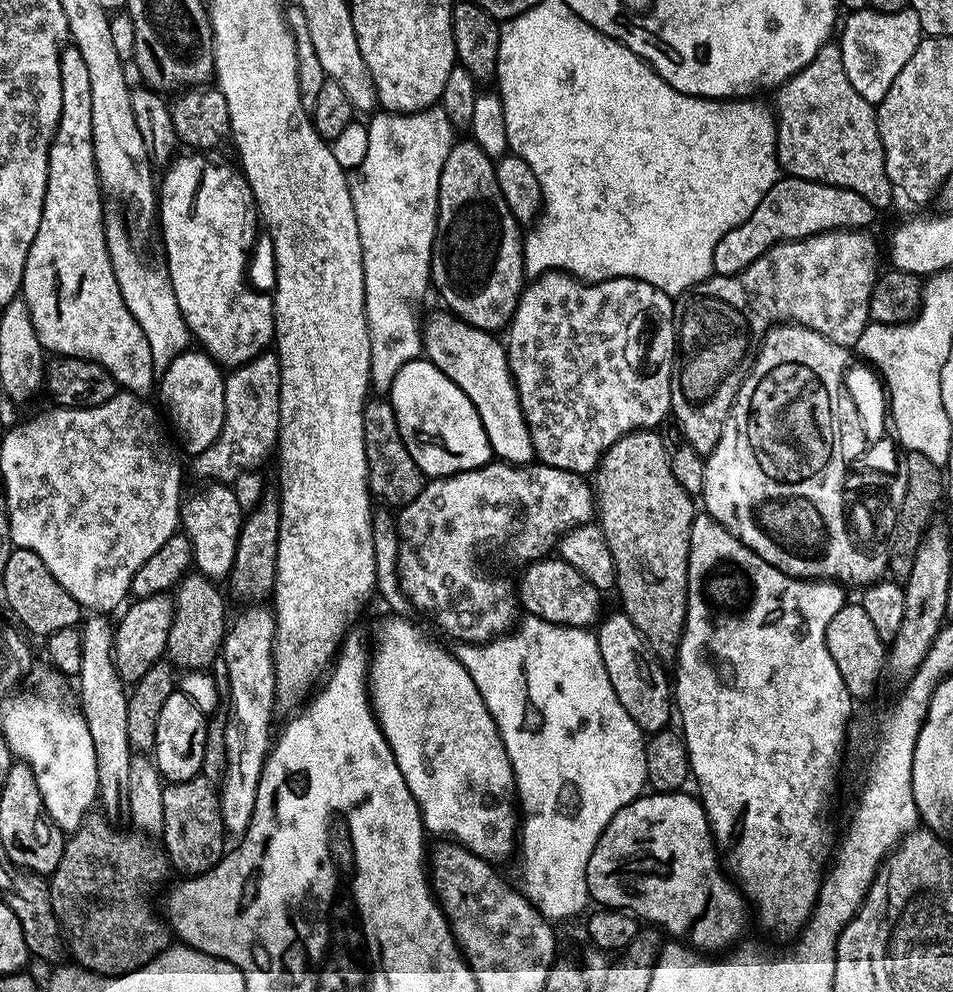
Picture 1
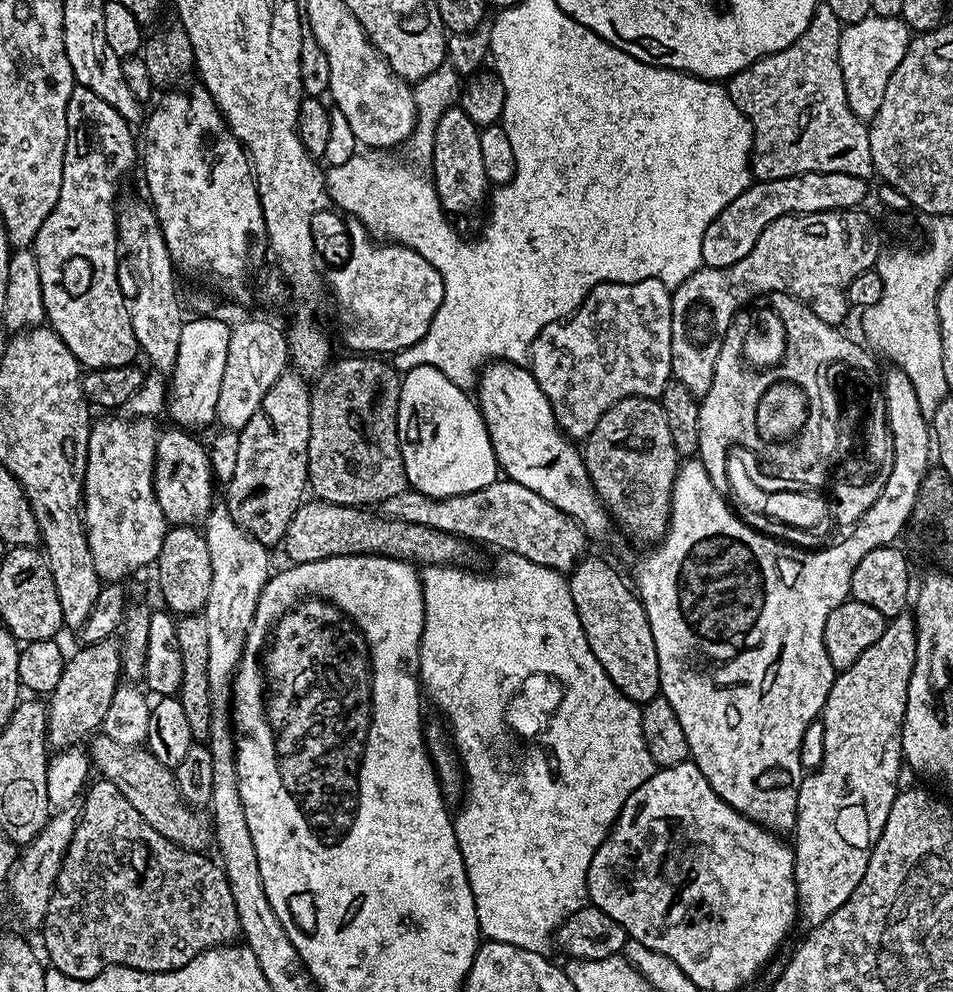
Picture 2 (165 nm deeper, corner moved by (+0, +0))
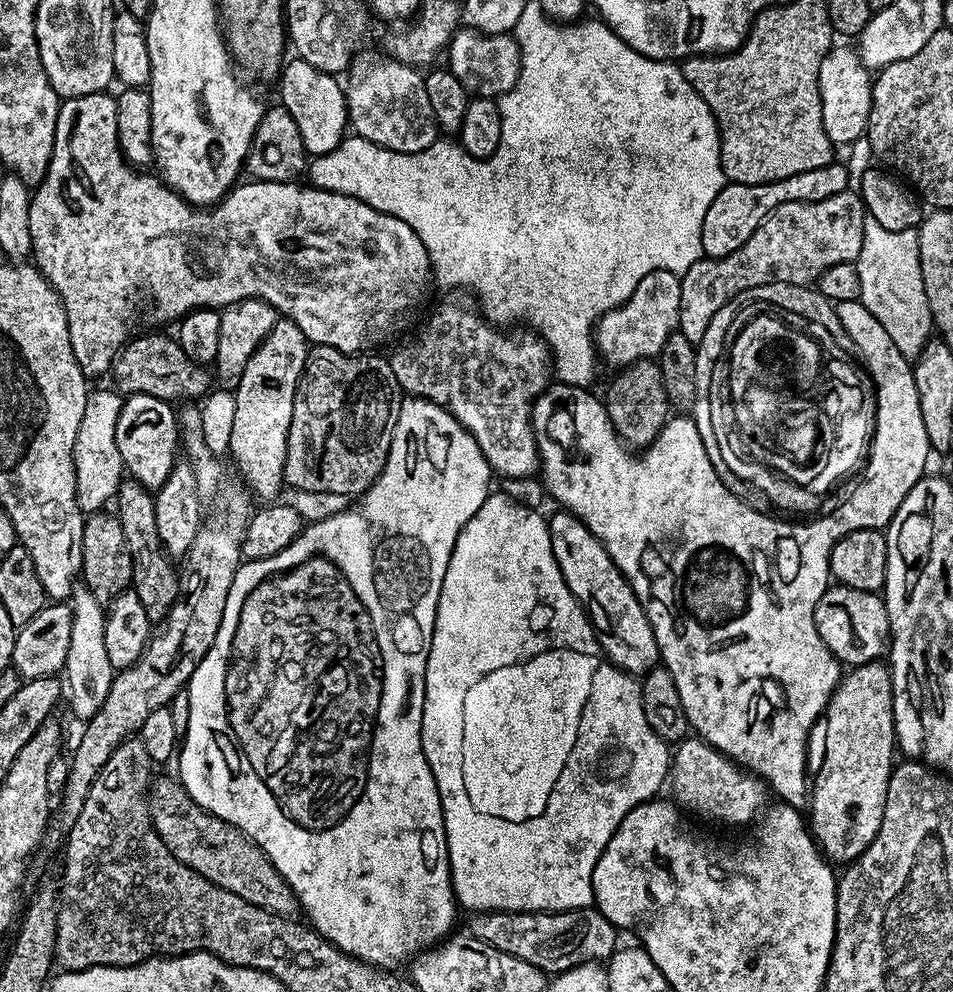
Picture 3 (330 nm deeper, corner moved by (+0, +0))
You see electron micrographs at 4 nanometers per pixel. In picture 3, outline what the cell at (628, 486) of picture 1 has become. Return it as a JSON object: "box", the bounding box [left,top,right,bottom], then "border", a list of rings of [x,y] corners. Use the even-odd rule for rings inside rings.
{"box":[603,359,670,450],"border":[[[655,359],[639,360],[615,373],[608,393],[603,393],[604,409],[608,412],[614,430],[625,445],[643,450],[658,438],[664,424],[670,419],[668,395],[662,386],[662,370]]]}

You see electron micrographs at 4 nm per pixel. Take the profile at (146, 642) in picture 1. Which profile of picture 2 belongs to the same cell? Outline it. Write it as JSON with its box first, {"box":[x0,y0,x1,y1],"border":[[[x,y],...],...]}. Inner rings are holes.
{"box":[46,639,122,750],"border":[[[115,639],[100,640],[97,644],[84,644],[64,662],[62,676],[47,701],[48,728],[46,740],[53,749],[68,750],[84,735],[95,733],[103,725],[104,715],[110,704],[118,681],[122,676],[120,657],[122,648]]]}

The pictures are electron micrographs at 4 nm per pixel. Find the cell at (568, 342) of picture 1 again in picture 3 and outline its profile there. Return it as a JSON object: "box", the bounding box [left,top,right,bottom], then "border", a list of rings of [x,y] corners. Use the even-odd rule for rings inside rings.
{"box":[594,270,680,370],"border":[[[654,270],[638,282],[634,294],[626,298],[624,304],[620,304],[614,310],[610,310],[605,316],[601,316],[594,329],[594,343],[599,359],[604,360],[612,367],[612,370],[628,368],[639,360],[650,360],[659,357],[662,346],[666,346],[666,338],[677,331],[680,322],[680,276],[666,270]]]}

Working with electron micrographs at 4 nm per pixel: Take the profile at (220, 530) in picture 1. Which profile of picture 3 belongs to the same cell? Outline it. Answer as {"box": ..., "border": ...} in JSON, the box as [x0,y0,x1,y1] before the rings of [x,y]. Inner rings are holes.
{"box":[116,394,181,490],"border":[[[134,394],[124,400],[122,410],[118,414],[116,427],[118,454],[122,454],[125,473],[146,489],[155,490],[163,486],[166,478],[170,478],[172,467],[178,463],[178,443],[181,441],[178,431],[178,412],[167,400],[159,400],[150,394]]]}

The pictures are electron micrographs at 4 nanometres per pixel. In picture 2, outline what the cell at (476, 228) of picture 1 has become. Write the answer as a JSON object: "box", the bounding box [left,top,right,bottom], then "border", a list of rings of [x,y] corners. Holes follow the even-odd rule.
{"box":[430,106,490,217],"border":[[[453,106],[442,114],[438,130],[434,134],[434,146],[430,163],[430,179],[436,186],[440,207],[449,217],[468,216],[480,207],[485,207],[490,196],[490,185],[482,163],[482,149],[479,146],[480,128],[470,120],[459,106]]]}

